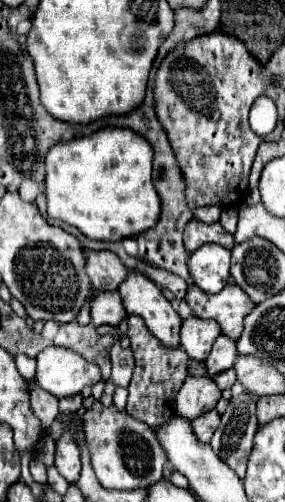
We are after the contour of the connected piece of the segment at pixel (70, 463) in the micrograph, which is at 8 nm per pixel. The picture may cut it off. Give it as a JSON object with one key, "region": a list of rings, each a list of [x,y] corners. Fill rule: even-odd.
{"region":[[[74,418],[68,422],[68,430],[66,434],[56,442],[56,468],[62,474],[62,478],[66,478],[70,484],[76,482],[76,478],[80,478],[80,452],[78,446],[72,442],[72,432],[74,432]]]}

